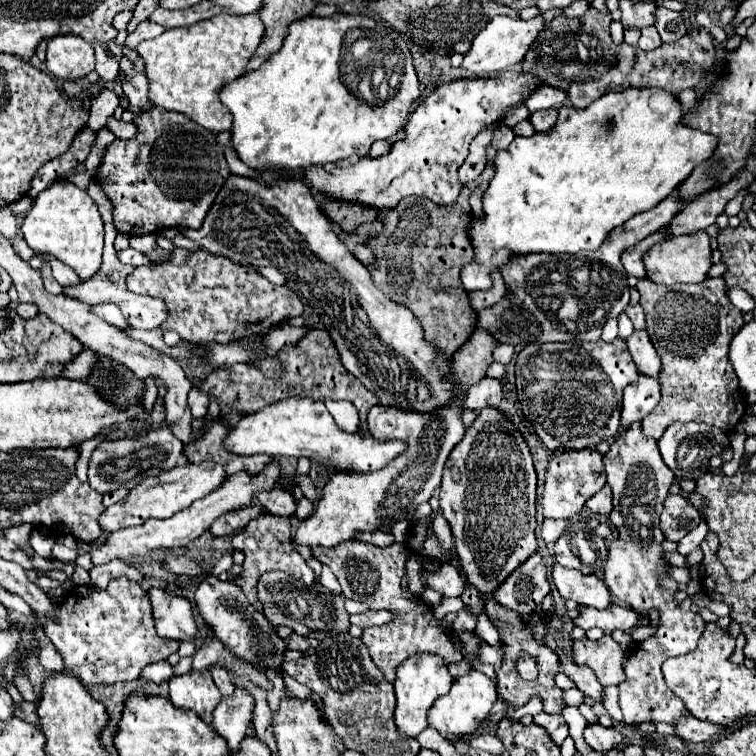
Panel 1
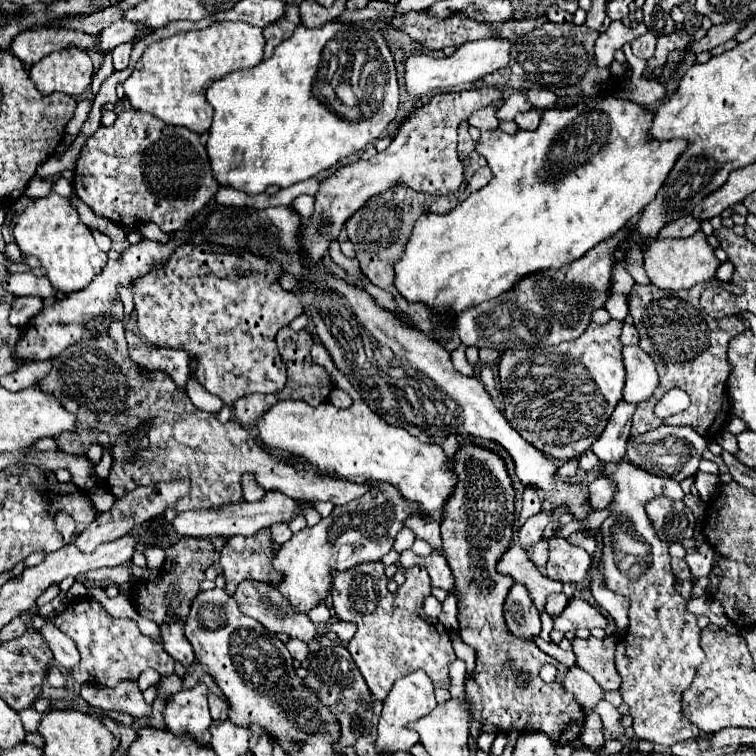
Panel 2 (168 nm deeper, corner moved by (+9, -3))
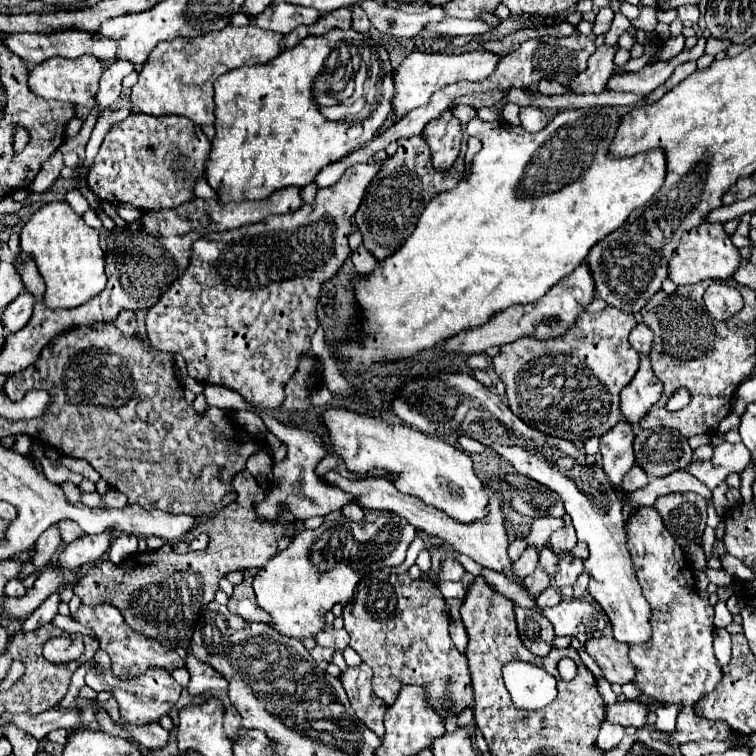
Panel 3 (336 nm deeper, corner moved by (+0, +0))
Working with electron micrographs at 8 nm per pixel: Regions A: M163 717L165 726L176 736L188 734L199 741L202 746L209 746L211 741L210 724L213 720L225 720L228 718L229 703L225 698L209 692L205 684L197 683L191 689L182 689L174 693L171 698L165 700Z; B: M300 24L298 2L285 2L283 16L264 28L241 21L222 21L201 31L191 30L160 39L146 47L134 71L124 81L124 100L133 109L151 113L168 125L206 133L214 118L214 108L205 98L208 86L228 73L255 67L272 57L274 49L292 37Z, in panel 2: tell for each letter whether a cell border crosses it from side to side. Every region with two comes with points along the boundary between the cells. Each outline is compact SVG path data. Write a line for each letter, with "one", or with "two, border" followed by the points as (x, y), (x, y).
A: two, border (209, 692), (206, 695), (206, 700), (212, 720)
B: two, border (263, 28), (262, 36), (265, 41), (262, 50), (263, 59)

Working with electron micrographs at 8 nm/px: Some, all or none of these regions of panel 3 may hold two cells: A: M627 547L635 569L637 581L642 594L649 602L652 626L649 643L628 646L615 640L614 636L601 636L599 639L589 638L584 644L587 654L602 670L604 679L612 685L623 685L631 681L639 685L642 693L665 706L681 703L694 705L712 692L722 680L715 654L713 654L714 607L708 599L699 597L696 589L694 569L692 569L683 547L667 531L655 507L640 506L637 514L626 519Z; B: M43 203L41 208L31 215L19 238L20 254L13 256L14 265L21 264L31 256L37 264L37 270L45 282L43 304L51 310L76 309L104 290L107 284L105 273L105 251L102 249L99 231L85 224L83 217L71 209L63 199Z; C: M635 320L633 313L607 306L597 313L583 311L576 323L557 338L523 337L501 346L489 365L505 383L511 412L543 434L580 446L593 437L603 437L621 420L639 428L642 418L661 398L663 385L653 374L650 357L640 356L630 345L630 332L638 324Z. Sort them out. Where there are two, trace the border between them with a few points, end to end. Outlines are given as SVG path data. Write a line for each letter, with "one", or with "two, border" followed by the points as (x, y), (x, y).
A: two, border (630, 646), (627, 654), (637, 670), (633, 681)
B: one
C: two, border (640, 356), (636, 372), (619, 393), (619, 409), (622, 419)

